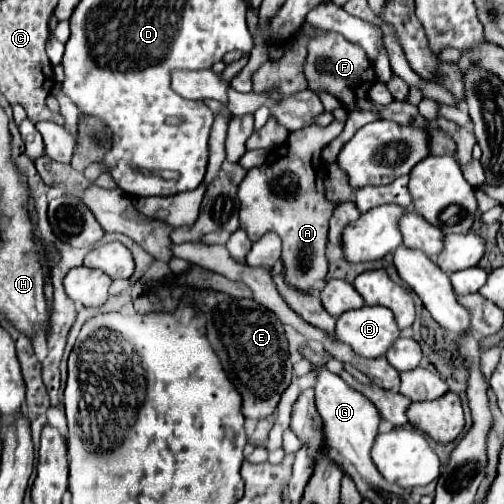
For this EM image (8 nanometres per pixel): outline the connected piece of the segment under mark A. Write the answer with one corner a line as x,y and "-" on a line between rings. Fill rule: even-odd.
334,119
328,127
308,127
290,133
282,147
268,153
266,163
248,171
240,183
240,225
252,241
258,241
268,231
278,233
282,239
282,263
286,283
294,289
312,293
316,281
328,273
326,245
328,221
340,203
332,203
324,195
324,167
320,153
344,129
344,123

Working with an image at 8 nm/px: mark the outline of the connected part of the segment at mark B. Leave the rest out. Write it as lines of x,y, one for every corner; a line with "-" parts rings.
364,305
356,311
346,311
336,321
338,341
350,345
358,355
376,359
382,357
400,337
394,315
382,305

